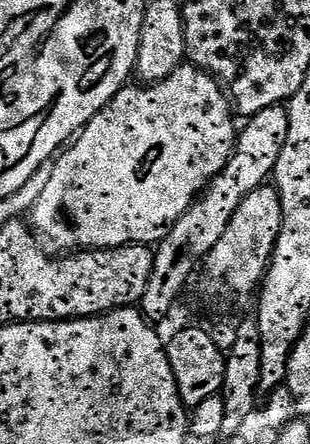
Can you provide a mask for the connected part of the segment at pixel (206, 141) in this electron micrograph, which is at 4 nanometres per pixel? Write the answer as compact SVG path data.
M184 63L163 81L131 88L122 89L54 158L51 174L31 209L34 232L44 233L59 251L116 249L130 244L151 247L163 241L177 219L227 166L235 150L237 117L232 102L222 84L204 69Z

